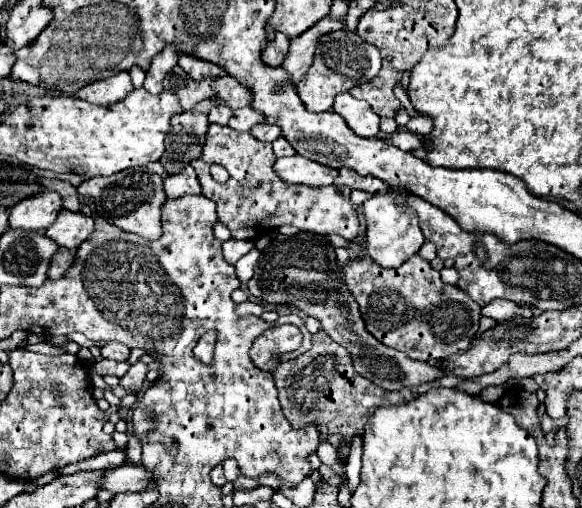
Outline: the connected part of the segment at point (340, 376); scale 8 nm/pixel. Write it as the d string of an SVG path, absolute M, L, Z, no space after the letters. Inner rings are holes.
M324 330L312 334L312 348L298 356L296 360L282 362L274 372L274 382L278 388L278 400L282 404L282 412L292 428L302 428L314 424L320 432L320 440L330 442L337 451L338 462L344 464L339 452L340 444L352 444L354 436L364 434L364 424L380 406L402 404L412 400L412 392L386 392L370 380L362 378L354 366L350 352L336 344ZM312 412L314 416L308 416Z

